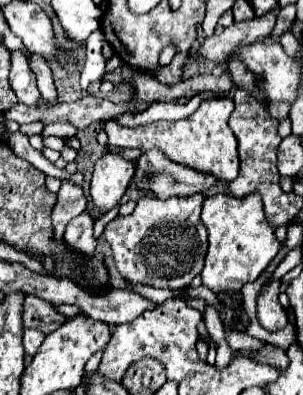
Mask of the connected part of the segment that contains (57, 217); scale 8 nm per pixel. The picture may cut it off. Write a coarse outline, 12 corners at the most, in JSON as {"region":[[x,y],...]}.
{"region":[[69,182],[53,208],[55,238],[87,208],[83,190]]}

